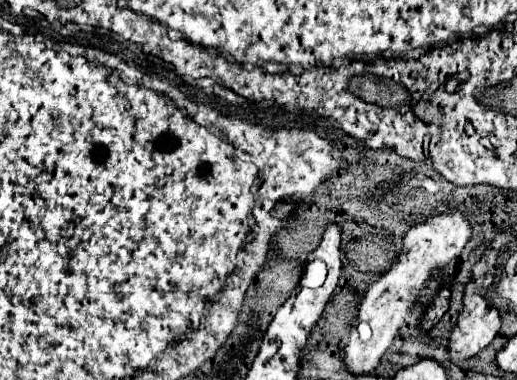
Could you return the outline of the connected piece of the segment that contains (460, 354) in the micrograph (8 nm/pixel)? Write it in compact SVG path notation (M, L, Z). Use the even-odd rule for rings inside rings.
M487 248L481 256L481 260L473 266L473 276L471 276L471 282L465 286L465 294L463 294L463 310L457 318L457 324L449 336L449 362L453 364L463 364L465 360L473 358L479 350L483 350L493 338L495 334L499 332L499 326L501 326L501 318L499 318L499 312L495 308L491 308L487 302L485 302L485 296L483 292L489 290L489 286L493 284L493 276L495 276L495 258L497 258L497 250L493 248Z

